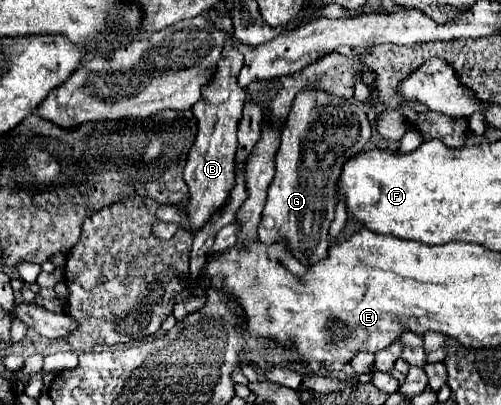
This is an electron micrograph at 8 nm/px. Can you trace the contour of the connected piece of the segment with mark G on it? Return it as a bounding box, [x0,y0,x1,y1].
[258,90,372,262]

